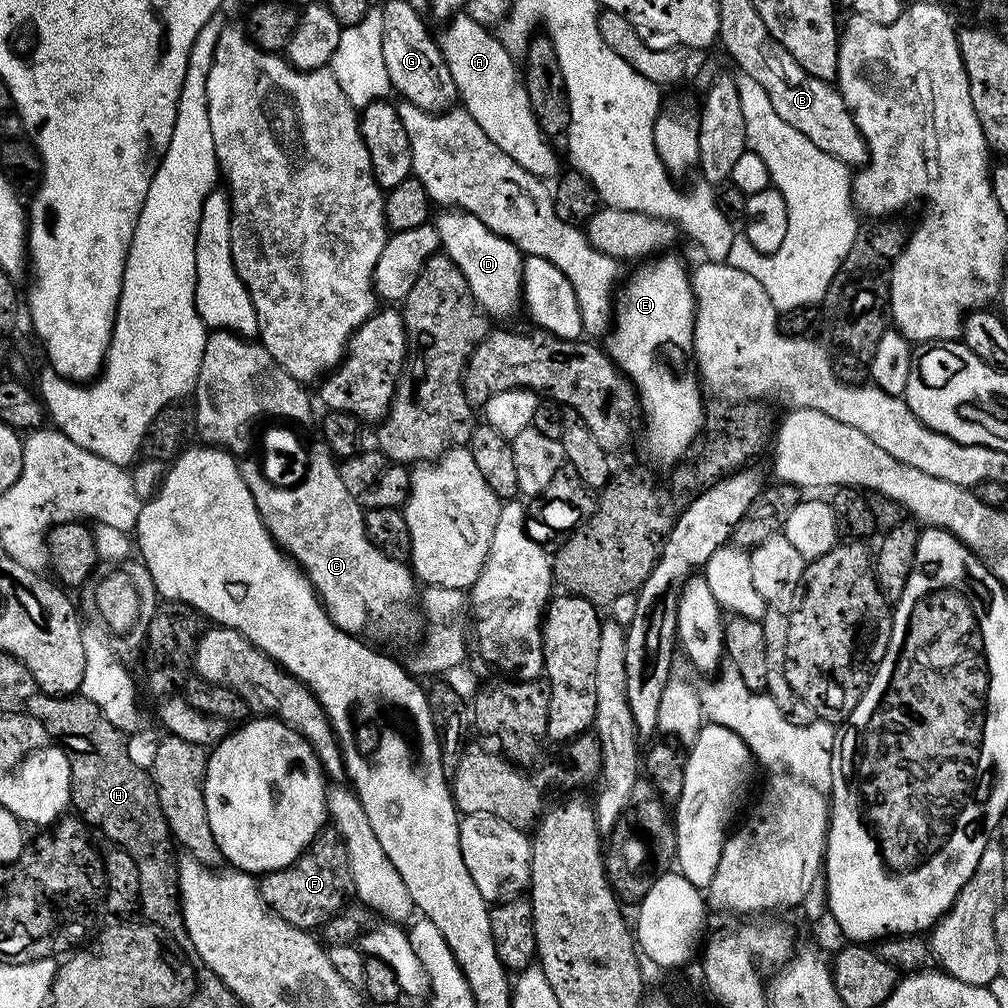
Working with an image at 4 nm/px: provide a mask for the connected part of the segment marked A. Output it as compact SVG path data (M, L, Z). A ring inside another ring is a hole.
M466 12L457 13L447 24L436 41L454 80L461 107L467 110L478 126L482 126L486 138L510 154L522 170L541 178L555 177L561 171L560 160L552 149L555 147L542 134L534 118L517 57L510 55L506 46L502 46L499 35L492 33L491 36L485 25L470 18Z

